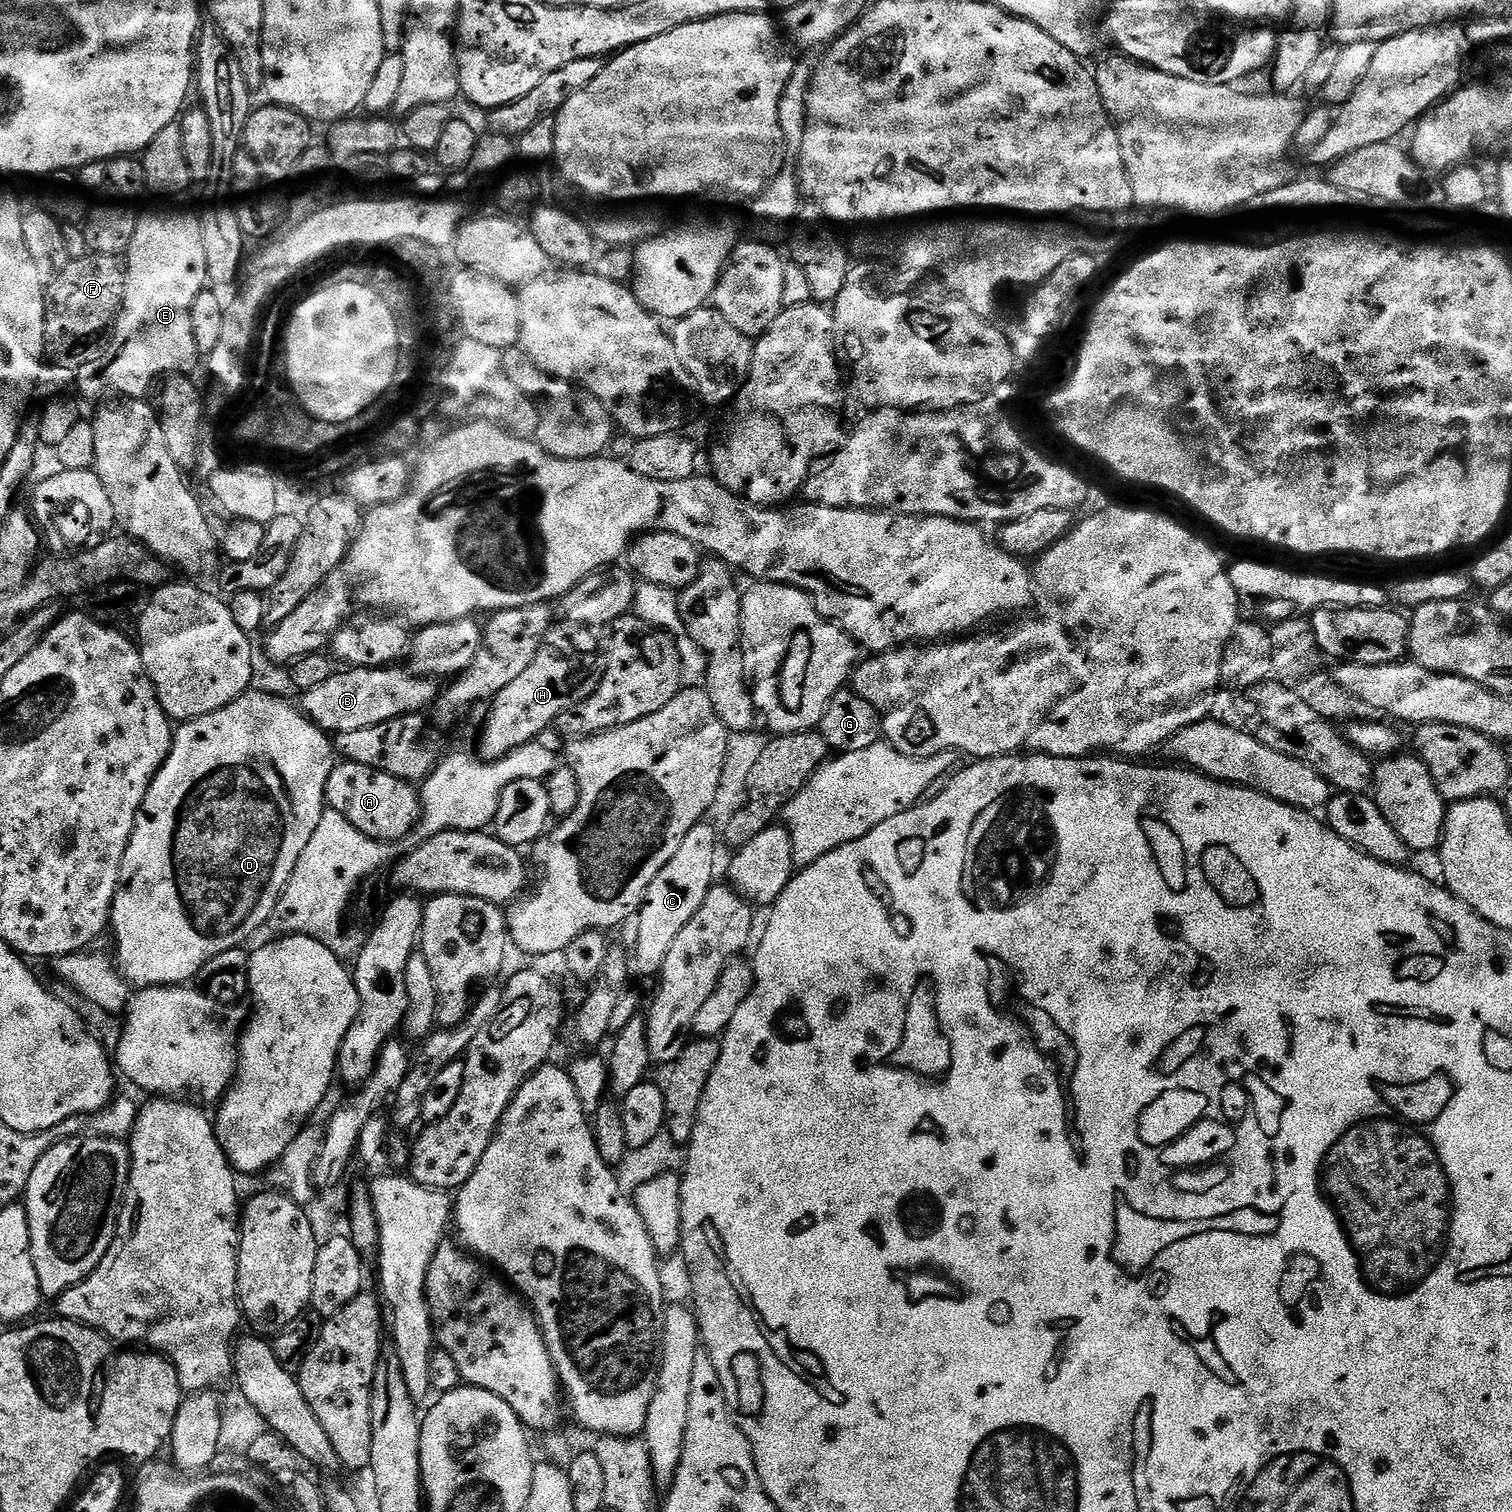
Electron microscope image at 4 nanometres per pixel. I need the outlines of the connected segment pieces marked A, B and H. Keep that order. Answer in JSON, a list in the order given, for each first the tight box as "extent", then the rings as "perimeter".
[{"extent":[324,760,420,842],"perimeter":[[[344,760],[333,767],[326,782],[324,795],[327,807],[333,808],[350,826],[375,840],[397,842],[403,836],[417,831],[420,822],[420,794],[415,783],[386,774],[377,768],[362,766],[353,760]]]},{"extent":[298,666,442,737],"perimeter":[[[348,666],[333,671],[332,676],[326,678],[326,682],[314,686],[314,690],[299,693],[298,707],[309,720],[313,720],[321,730],[333,737],[350,734],[353,730],[363,730],[365,726],[378,726],[394,718],[415,716],[423,713],[423,708],[431,709],[442,691],[441,685],[436,685],[439,683],[431,676],[418,676],[401,668]]]},{"extent":[478,624,598,760],"perimeter":[[[565,624],[554,626],[542,642],[534,662],[526,666],[525,672],[506,690],[493,696],[490,701],[492,709],[484,720],[484,733],[480,736],[480,749],[478,755],[482,760],[497,760],[514,750],[518,746],[526,746],[531,740],[540,740],[547,728],[551,729],[556,723],[558,714],[562,714],[570,705],[582,702],[590,698],[590,694],[596,692],[598,683],[598,636],[591,628],[585,628],[583,624]]]}]

